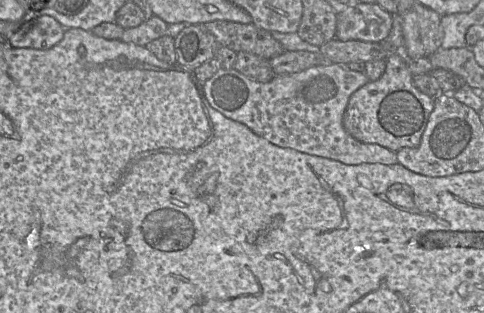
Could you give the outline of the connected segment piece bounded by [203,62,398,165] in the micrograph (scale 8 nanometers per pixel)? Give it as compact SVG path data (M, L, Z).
M326 62L298 73L276 75L272 80L265 83L253 80L235 68L220 68L203 83L203 89L207 101L214 109L232 120L245 124L255 134L277 146L292 148L349 165L362 163L396 164L398 160L395 151L379 144L358 141L343 126L343 115L350 96L369 81L370 79L365 73L351 70L347 65Z

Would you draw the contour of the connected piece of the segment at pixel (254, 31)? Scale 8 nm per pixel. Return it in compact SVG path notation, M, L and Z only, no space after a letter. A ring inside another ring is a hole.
M214 20L204 24L221 46L235 52L245 51L265 59L271 59L286 50L273 38L271 32L254 23Z

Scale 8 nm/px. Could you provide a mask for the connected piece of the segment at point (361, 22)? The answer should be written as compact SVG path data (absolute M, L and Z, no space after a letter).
M358 3L337 14L336 38L385 43L392 29L393 16L377 3Z

